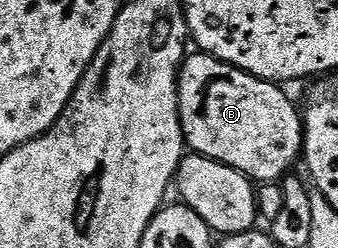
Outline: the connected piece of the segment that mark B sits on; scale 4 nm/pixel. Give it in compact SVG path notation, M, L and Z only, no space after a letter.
M195 54L185 58L178 81L178 109L187 150L238 169L257 184L280 183L304 149L304 120L284 92L287 90L212 55Z

